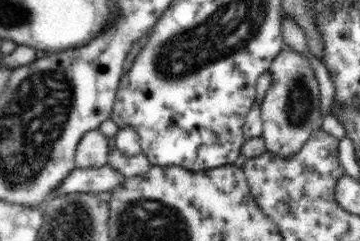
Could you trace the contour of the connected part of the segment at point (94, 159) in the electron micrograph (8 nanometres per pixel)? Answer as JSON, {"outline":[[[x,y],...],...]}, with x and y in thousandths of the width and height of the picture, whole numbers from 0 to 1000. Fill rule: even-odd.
{"outline":[[[272,531],[239,548],[217,589],[208,680],[217,697],[278,697],[294,689],[297,568]]]}

